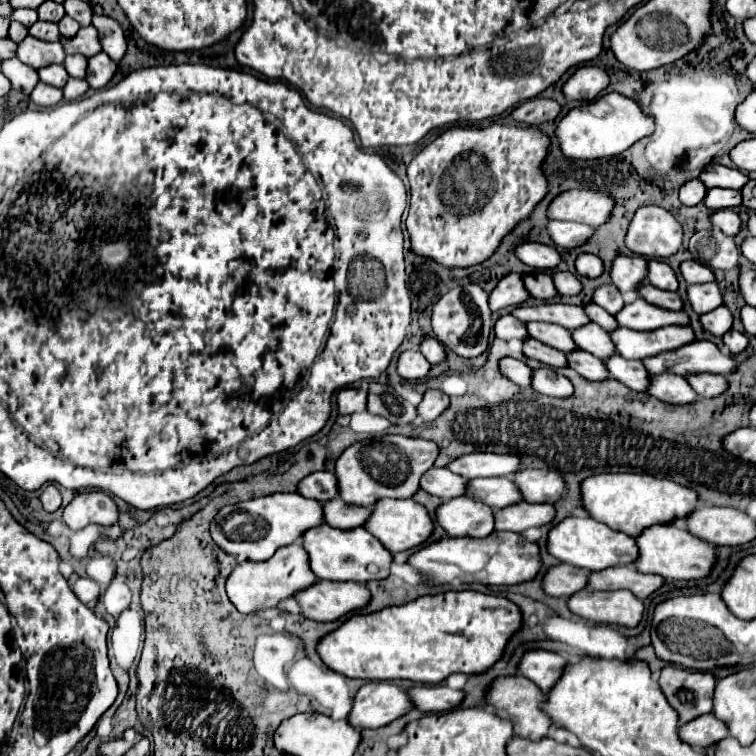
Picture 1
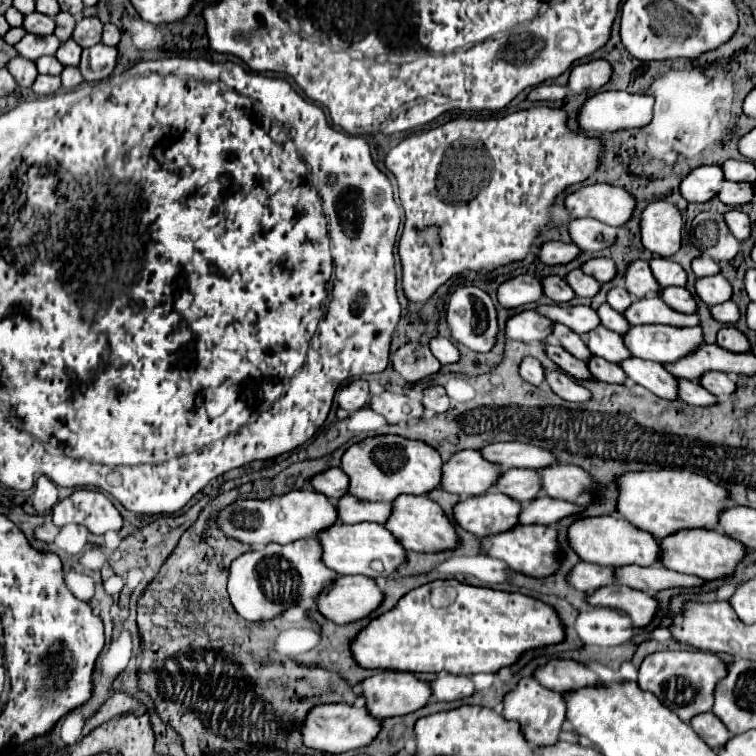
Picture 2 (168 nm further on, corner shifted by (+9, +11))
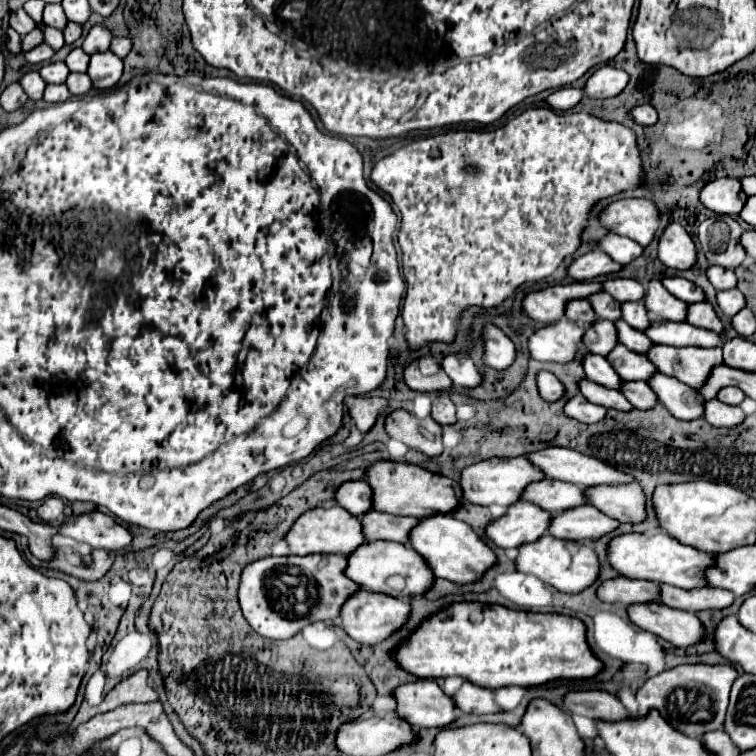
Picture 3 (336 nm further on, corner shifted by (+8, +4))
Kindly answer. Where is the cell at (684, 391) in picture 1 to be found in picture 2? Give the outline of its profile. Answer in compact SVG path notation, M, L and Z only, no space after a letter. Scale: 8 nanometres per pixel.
M677 378L677 396L679 396L679 400L683 400L691 406L711 406L717 402L717 398L713 394L709 394L699 382L683 380L683 378Z

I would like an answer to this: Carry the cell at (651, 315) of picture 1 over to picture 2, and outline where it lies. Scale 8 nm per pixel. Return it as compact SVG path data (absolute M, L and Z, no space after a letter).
M645 296L641 300L635 300L623 316L631 326L635 324L671 324L671 326L697 326L699 316L697 314L683 314L673 308L669 308L659 296Z

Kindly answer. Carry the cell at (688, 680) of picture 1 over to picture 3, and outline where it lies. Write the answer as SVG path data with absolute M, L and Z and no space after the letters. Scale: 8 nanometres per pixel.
M678 665L656 677L650 677L638 689L638 715L646 717L650 709L656 709L674 729L696 739L724 725L730 689L736 677L738 671L734 665Z

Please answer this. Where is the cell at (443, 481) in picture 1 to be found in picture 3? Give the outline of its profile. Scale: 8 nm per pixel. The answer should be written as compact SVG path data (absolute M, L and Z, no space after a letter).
M512 457L512 459L488 459L464 469L460 485L464 491L464 499L476 505L502 505L510 507L520 501L524 489L530 483L546 479L546 475L528 459L528 457Z

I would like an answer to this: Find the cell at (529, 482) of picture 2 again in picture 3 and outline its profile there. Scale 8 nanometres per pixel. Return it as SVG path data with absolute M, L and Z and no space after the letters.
M554 479L532 483L532 487L524 491L522 499L536 503L550 513L560 513L560 511L568 511L580 505L588 505L588 499L582 487L576 487L572 483L554 481Z

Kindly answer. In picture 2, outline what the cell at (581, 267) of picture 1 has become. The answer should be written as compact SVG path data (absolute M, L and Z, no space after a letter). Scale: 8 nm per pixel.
M591 258L589 262L585 262L585 264L581 266L581 270L583 270L585 274L593 276L593 278L595 278L597 282L601 282L601 284L609 282L609 280L617 274L615 264L613 264L613 260L609 260L609 258Z

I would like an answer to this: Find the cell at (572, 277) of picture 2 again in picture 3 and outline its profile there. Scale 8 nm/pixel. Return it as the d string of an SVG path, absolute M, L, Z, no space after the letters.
M604 293L604 295L592 295L590 303L592 303L592 307L594 307L594 311L596 311L596 315L600 319L618 321L622 317L620 303L612 295L608 295L608 293Z

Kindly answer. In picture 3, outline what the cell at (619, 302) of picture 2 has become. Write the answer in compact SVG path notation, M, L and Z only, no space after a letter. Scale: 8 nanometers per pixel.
M622 303L622 307L624 307L622 319L630 327L634 327L638 331L646 331L650 327L650 319L648 319L648 311L646 311L644 303Z

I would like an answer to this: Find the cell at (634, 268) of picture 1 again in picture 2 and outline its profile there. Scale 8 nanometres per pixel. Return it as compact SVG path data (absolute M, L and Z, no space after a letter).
M633 260L625 268L625 288L633 300L647 296L649 292L659 292L661 286L651 274L651 268L645 260Z

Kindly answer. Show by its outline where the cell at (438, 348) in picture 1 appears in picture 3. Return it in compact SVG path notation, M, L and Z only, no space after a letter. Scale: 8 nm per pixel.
M466 353L448 355L442 361L442 369L454 381L456 387L472 389L472 387L478 387L482 383L482 375L480 375L478 367L474 365L474 361Z

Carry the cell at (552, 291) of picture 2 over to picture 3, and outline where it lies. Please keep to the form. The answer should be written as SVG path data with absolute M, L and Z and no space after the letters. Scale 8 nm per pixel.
M574 299L572 303L568 303L566 317L570 321L582 321L586 325L592 325L596 321L596 313L594 313L590 301L586 301L586 299Z

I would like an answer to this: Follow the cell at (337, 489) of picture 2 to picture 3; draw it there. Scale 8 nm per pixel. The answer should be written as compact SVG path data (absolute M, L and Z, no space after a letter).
M348 481L340 491L336 491L336 501L346 511L360 517L372 511L372 487L366 481Z

